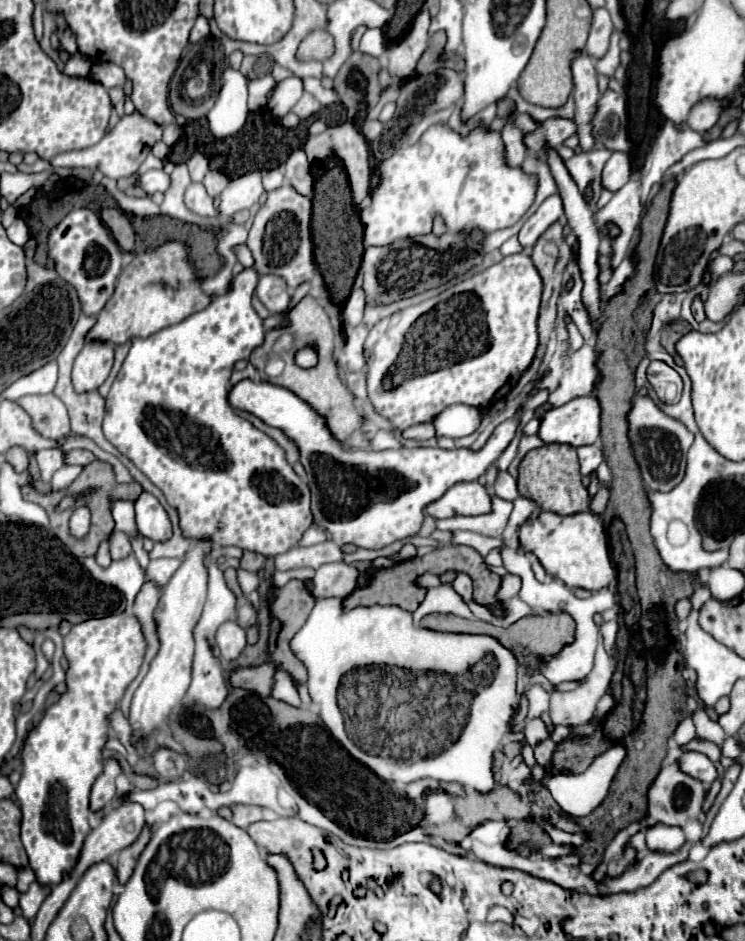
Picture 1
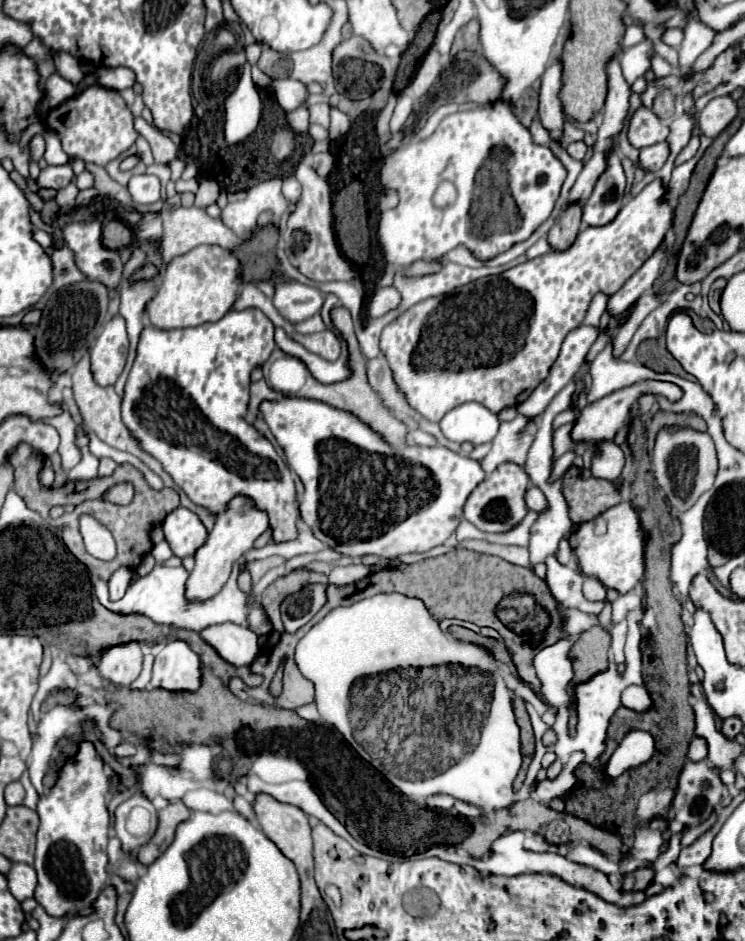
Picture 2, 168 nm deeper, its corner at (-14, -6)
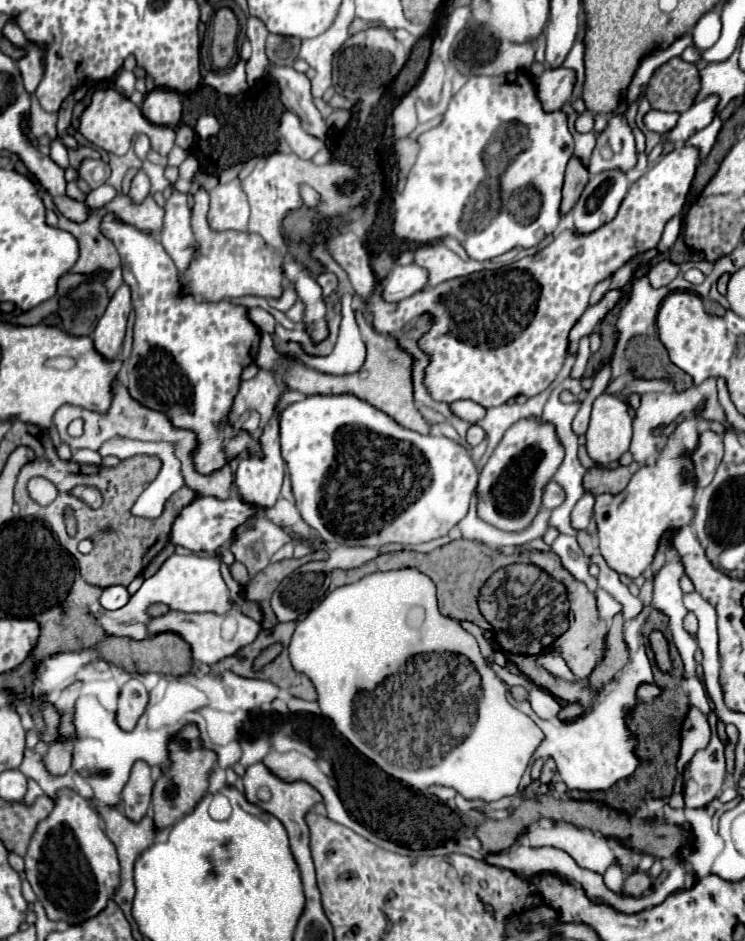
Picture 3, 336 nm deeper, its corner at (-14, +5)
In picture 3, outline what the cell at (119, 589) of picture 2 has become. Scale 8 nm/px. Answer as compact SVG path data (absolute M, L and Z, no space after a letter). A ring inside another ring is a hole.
M110 586L110 588L102 590L100 604L106 610L116 610L116 608L122 608L124 604L128 604L128 598L130 598L130 594L124 586Z

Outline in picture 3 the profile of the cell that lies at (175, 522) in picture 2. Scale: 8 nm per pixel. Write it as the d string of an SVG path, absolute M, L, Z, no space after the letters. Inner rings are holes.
M232 494L228 500L216 500L212 496L200 496L192 504L188 504L180 516L176 518L170 534L170 542L176 546L184 546L194 552L216 552L220 546L228 544L232 536L236 536L238 528L246 522L254 520L260 514L256 504L248 504L238 494Z

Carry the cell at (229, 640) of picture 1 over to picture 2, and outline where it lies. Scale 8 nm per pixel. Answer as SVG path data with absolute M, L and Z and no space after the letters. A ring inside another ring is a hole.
M212 625L204 629L200 635L218 651L222 659L236 667L250 665L258 655L258 635L244 625Z

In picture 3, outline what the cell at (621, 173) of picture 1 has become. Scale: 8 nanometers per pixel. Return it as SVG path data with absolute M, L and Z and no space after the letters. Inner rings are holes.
M710 94L704 100L696 102L688 112L680 114L678 126L666 136L666 140L674 142L674 144L684 144L692 134L706 128L716 116L718 102L720 102L720 98L716 94Z

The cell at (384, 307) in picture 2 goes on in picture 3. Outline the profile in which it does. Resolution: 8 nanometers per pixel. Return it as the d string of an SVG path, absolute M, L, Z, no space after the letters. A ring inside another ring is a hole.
M418 264L396 266L384 282L384 300L400 302L428 286L428 270Z

